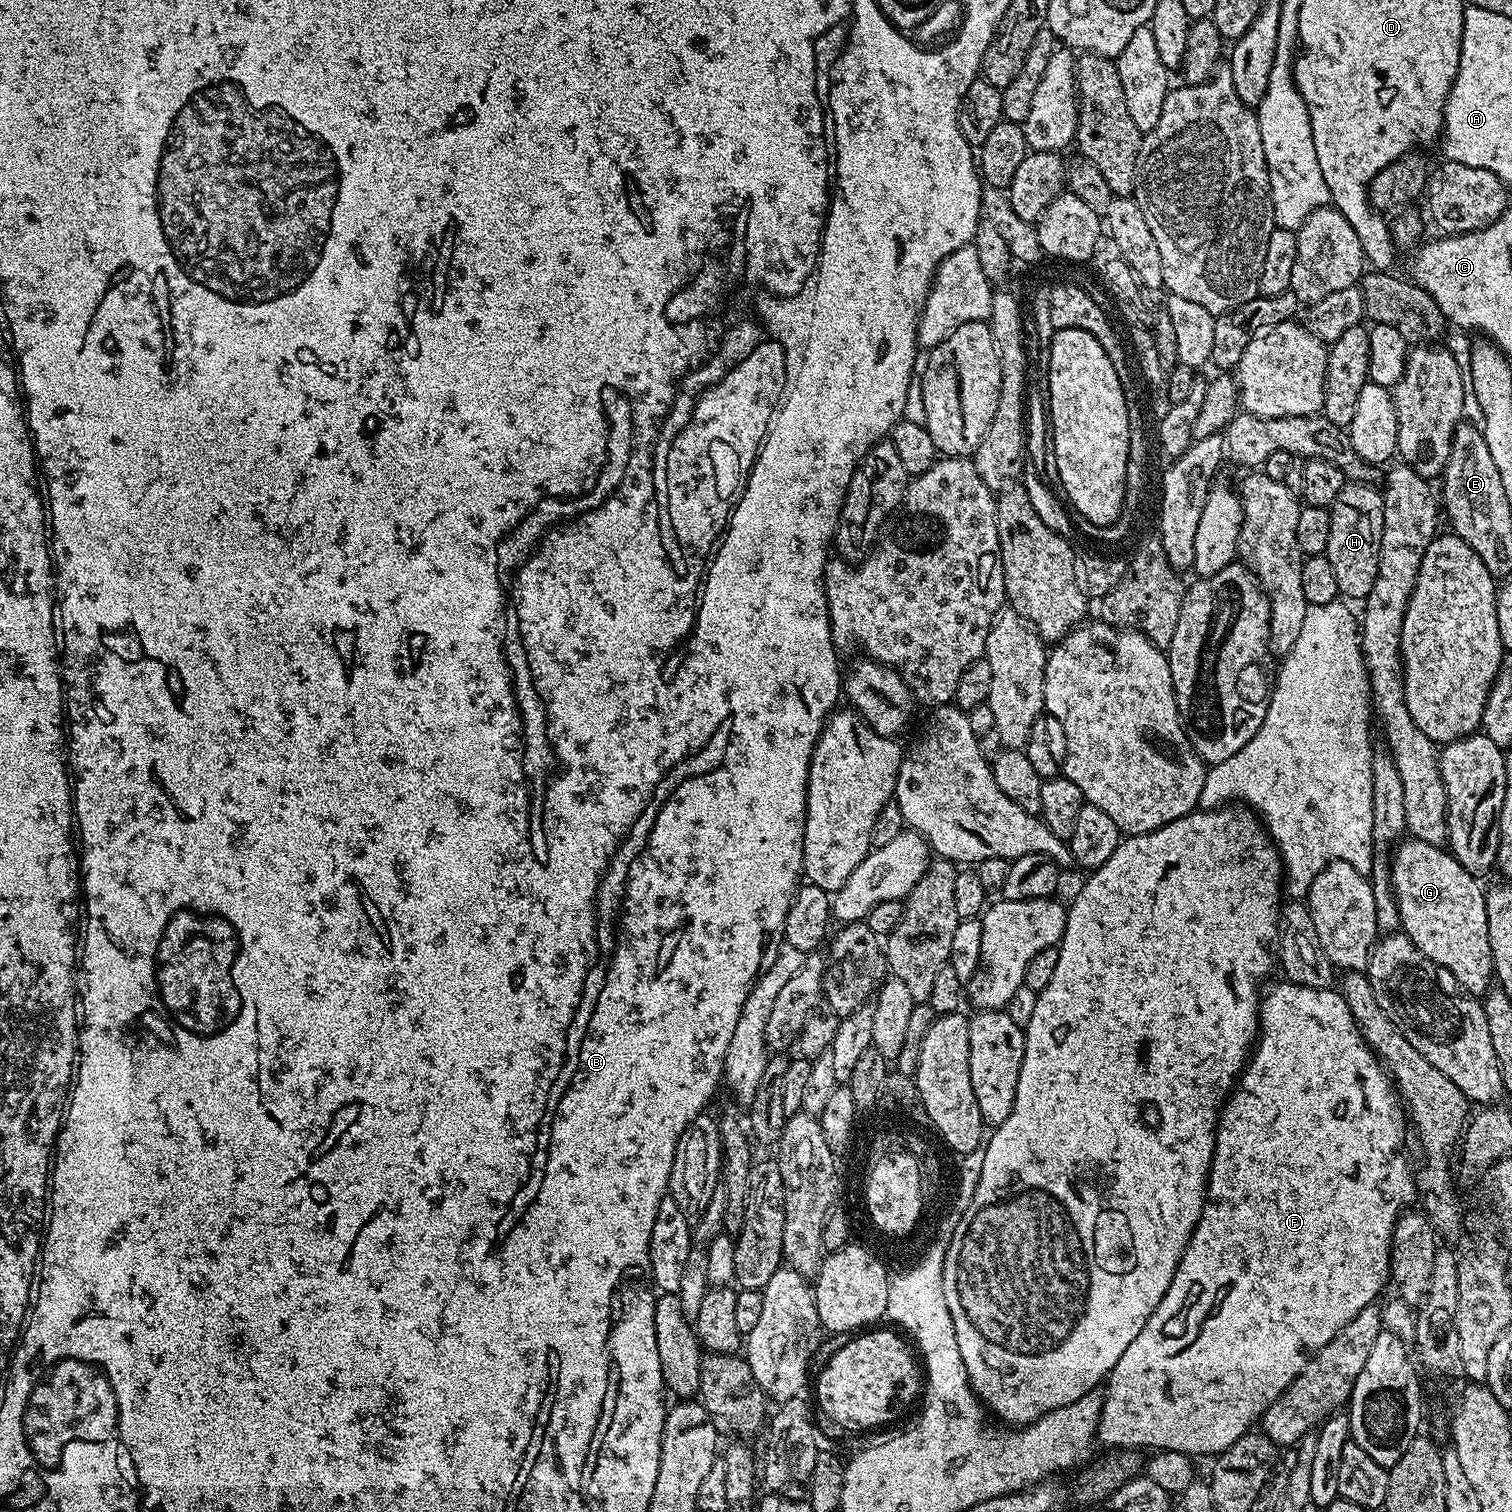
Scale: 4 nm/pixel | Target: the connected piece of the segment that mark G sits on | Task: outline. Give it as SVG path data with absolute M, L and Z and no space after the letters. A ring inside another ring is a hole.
M1411 838L1395 845L1392 889L1396 891L1400 928L1430 962L1440 965L1465 993L1476 998L1483 997L1494 984L1485 889L1480 884L1441 845Z

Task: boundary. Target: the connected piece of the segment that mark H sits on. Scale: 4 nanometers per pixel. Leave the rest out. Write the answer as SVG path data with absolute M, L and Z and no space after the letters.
M1346 482L1342 490L1338 490L1338 498L1334 498L1330 511L1330 542L1326 555L1334 569L1340 596L1348 602L1362 602L1370 590L1374 590L1374 578L1378 578L1384 497L1379 487L1363 482Z

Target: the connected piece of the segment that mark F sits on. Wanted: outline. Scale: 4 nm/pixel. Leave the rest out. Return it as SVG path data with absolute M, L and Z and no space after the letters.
M1279 983L1263 993L1258 1039L1232 1095L1224 1101L1224 1109L1220 1111L1212 1169L1208 1175L1208 1201L1170 1282L1170 1290L1166 1290L1162 1302L1158 1302L1154 1314L1150 1314L1150 1322L1146 1322L1138 1338L1126 1346L1122 1358L1118 1358L1114 1370L1106 1378L1102 1392L1104 1405L1096 1431L1096 1440L1104 1443L1105 1449L1148 1448L1181 1452L1193 1458L1216 1458L1243 1435L1253 1431L1255 1424L1252 1423L1255 1420L1257 1423L1264 1411L1284 1393L1286 1386L1302 1374L1313 1354L1322 1350L1322 1346L1326 1346L1326 1342L1330 1342L1330 1338L1334 1338L1334 1334L1350 1322L1350 1318L1366 1310L1368 1304L1377 1303L1376 1295L1383 1290L1384 1283L1389 1283L1392 1231L1396 1219L1406 1206L1415 1205L1418 1200L1413 1169L1408 1169L1408 1160L1400 1153L1404 1148L1406 1109L1384 1065L1362 1038L1343 994L1332 986L1311 988Z

